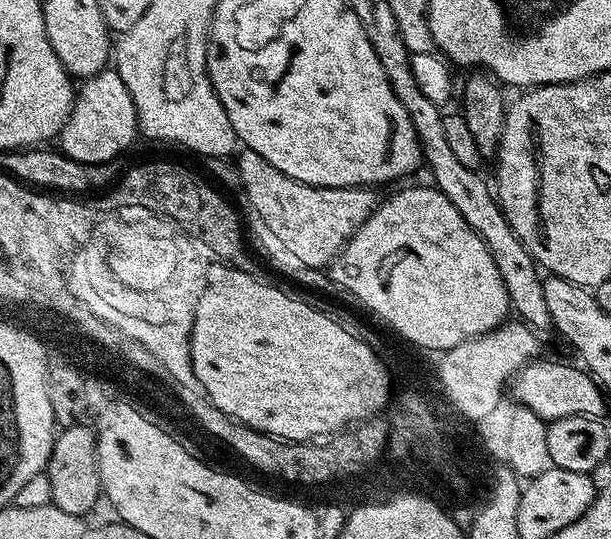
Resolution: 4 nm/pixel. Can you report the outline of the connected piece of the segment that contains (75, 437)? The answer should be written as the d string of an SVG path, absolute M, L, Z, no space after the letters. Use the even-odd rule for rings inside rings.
M86 424L67 426L57 431L54 447L44 473L52 484L52 505L60 512L82 518L103 497L102 481L98 475L98 440L93 429Z

